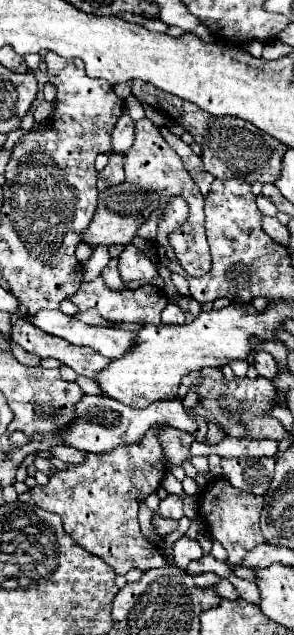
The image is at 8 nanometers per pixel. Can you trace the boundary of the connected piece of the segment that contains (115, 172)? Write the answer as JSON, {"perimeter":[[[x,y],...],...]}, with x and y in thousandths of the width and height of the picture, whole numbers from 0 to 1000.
{"perimeter":[[[388,243],[388,246],[374,249],[374,255],[367,255],[367,261],[340,271],[340,277],[347,277],[354,283],[367,283],[381,293],[388,293],[388,290],[422,287],[422,261],[415,261],[415,246]]]}

